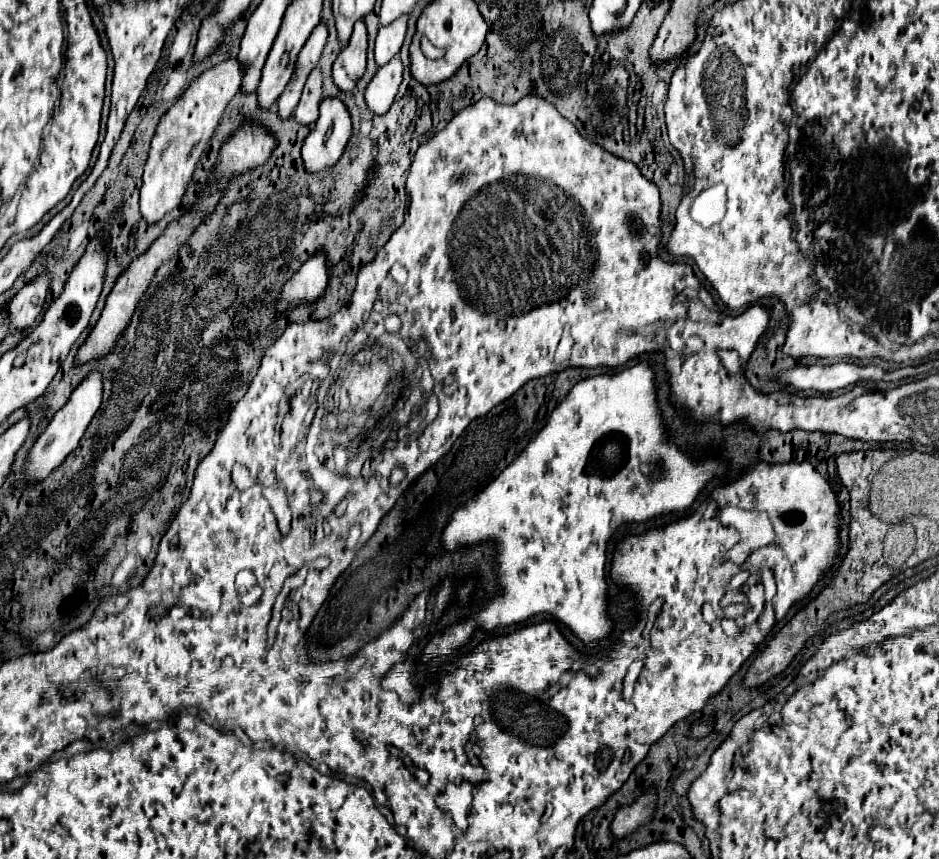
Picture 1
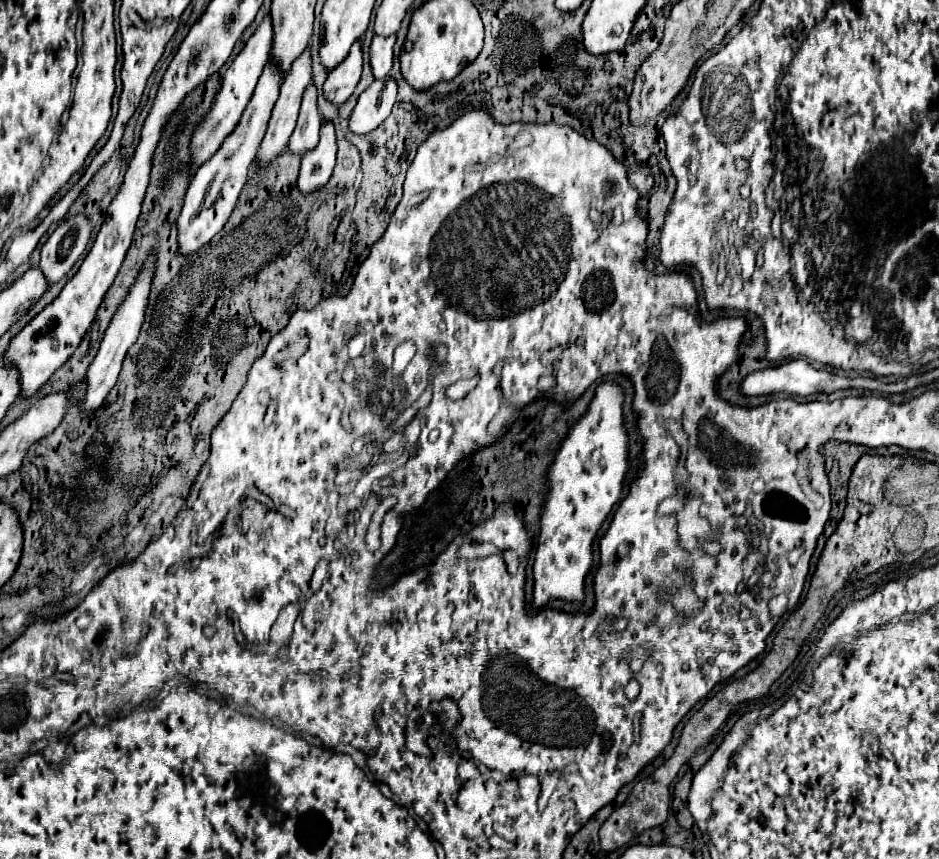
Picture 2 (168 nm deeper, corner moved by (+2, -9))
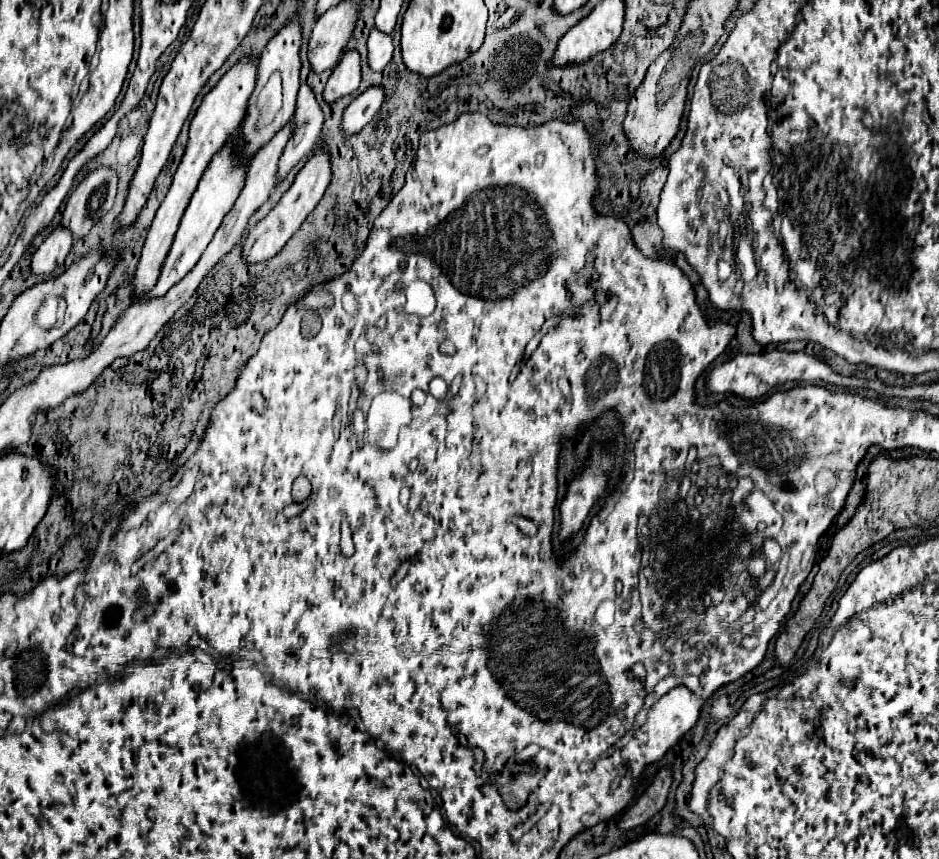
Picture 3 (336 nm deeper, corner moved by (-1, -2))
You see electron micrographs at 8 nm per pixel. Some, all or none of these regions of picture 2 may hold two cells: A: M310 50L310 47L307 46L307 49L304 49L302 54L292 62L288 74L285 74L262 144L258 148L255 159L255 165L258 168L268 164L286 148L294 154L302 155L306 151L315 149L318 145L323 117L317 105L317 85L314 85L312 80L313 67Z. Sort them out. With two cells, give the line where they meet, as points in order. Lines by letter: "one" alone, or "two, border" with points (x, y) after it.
A: two, border (312, 82), (303, 92), (295, 126), (288, 139), (287, 147)

